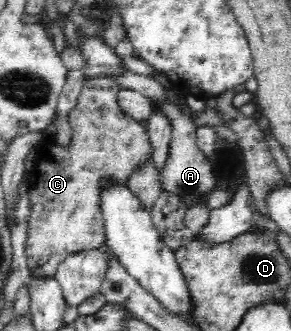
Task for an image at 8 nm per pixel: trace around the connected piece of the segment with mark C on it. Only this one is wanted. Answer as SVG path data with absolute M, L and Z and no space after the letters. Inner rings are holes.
M100 76L90 81L85 81L78 97L78 104L67 118L73 132L72 143L67 148L59 147L52 141L46 141L37 152L37 160L33 171L30 172L28 197L30 214L28 217L28 229L26 229L26 243L24 243L24 256L26 266L30 270L29 279L52 278L57 267L69 255L88 248L99 249L104 245L105 229L103 215L101 214L100 179L109 177L117 183L127 183L128 175L142 163L151 161L151 141L148 133L143 129L143 123L122 112L118 104L118 93L122 88L118 86L117 79ZM50 250L48 259L44 259L44 253Z

